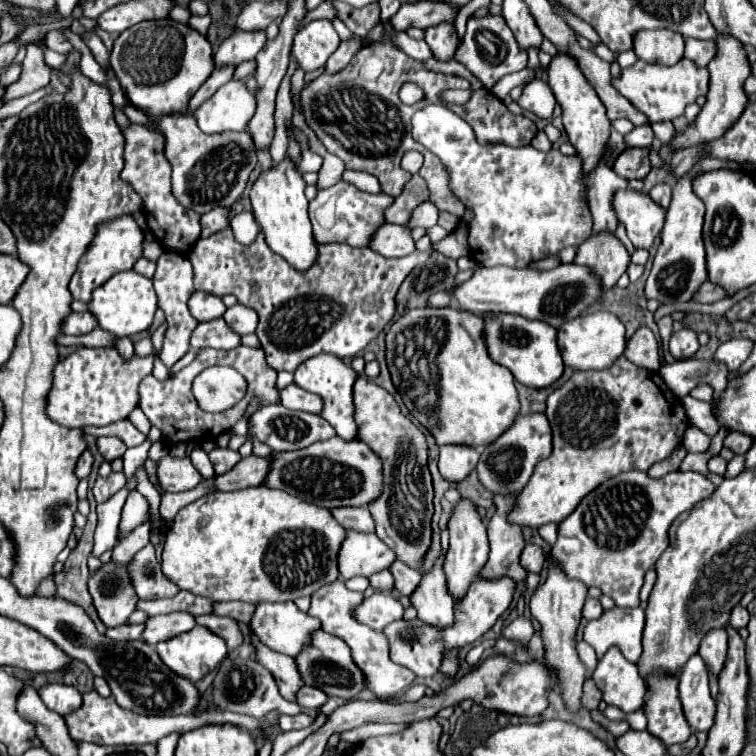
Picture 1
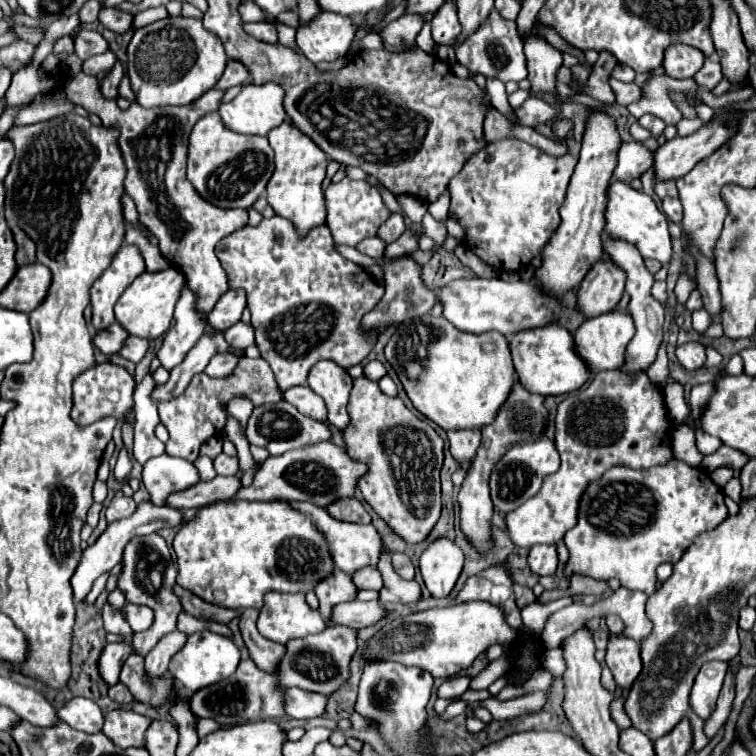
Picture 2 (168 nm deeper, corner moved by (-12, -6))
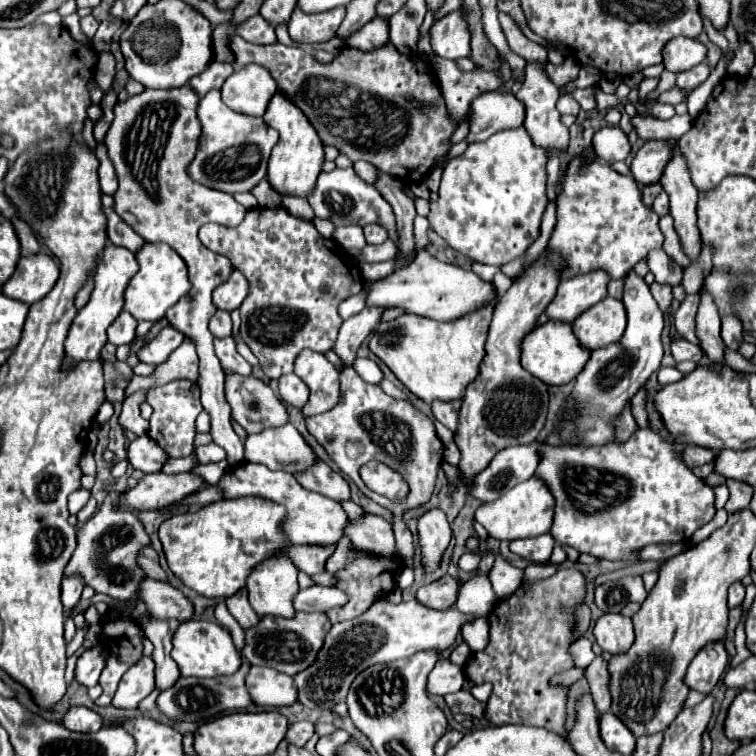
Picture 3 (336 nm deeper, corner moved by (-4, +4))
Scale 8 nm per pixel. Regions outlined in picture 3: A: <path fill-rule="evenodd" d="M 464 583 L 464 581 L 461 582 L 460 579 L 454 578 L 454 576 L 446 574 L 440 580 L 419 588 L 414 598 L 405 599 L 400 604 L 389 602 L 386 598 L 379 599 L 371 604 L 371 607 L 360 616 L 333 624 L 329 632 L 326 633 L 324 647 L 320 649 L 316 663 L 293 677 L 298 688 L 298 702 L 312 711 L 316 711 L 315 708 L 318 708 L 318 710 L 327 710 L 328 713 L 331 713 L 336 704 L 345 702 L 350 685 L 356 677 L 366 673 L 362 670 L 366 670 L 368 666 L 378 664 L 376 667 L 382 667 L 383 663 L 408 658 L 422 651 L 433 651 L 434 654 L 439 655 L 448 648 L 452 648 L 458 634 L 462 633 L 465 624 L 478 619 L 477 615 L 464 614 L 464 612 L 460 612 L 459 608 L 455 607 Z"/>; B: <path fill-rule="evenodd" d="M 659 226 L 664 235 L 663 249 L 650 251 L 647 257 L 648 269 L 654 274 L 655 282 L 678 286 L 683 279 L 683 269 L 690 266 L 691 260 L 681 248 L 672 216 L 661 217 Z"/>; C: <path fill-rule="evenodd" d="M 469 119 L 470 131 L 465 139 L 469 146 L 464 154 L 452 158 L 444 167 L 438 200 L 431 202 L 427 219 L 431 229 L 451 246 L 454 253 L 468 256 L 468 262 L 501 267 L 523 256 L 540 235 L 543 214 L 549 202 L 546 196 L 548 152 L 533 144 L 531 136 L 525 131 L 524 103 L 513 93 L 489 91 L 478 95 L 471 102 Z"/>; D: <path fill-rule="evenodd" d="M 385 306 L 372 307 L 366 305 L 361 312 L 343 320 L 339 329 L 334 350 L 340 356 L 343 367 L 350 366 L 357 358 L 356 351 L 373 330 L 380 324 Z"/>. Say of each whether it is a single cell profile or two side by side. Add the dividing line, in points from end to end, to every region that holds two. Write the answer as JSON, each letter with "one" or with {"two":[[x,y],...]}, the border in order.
{"A":{"two":[[414,598],[426,606],[436,609],[454,607]]},"B":{"two":[[663,249],[671,259],[683,268]]},"C":{"two":[[522,127],[500,129],[484,140],[469,143]]},"D":"one"}

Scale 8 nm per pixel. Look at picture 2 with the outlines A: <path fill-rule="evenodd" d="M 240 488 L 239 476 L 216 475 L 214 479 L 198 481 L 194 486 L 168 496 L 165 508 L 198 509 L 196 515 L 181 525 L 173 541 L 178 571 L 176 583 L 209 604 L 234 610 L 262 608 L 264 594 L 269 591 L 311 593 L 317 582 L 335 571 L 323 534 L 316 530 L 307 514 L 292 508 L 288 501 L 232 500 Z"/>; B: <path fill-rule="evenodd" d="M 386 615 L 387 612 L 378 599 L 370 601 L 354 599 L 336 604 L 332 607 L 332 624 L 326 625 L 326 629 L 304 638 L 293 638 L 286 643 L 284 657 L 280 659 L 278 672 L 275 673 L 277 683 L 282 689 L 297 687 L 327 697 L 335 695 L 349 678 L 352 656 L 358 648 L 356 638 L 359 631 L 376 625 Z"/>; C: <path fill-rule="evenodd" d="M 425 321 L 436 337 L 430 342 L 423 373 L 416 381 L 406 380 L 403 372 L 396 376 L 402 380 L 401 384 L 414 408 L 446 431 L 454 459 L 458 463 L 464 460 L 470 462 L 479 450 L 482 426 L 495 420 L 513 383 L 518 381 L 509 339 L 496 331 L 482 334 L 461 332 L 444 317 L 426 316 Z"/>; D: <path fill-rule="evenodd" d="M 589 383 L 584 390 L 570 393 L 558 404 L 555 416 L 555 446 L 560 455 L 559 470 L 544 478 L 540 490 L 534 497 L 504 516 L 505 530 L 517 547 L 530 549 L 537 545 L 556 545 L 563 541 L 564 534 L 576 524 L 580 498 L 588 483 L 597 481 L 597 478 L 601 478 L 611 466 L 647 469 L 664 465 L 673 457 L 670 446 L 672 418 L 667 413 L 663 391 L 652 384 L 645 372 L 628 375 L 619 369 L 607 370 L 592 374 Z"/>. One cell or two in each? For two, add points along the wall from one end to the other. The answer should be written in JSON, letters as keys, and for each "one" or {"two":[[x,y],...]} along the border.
{"A":{"two":[[231,499],[207,503],[198,509]]},"B":{"two":[[332,624],[349,625],[358,631]]},"C":{"two":[[480,429],[458,428],[446,431]]},"D":"one"}

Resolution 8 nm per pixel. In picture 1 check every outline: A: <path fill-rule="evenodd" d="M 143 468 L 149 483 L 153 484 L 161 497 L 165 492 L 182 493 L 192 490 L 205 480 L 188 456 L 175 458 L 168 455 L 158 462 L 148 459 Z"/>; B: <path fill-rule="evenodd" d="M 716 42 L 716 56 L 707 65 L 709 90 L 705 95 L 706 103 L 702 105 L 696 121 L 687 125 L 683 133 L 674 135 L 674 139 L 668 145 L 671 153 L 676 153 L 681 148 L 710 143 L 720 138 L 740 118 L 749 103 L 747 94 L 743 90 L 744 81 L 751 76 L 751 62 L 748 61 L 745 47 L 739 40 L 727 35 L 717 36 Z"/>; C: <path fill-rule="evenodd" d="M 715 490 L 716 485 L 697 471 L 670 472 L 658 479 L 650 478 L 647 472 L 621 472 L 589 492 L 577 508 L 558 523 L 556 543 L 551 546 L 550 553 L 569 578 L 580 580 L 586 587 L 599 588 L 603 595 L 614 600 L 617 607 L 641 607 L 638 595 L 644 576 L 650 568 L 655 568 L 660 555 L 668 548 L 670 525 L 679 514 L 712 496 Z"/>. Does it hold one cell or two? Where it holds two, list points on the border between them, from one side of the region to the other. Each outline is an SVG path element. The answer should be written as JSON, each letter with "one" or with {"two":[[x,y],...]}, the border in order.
{"A":{"two":[[157,462],[156,480],[165,491]]},"B":"one","C":"one"}

